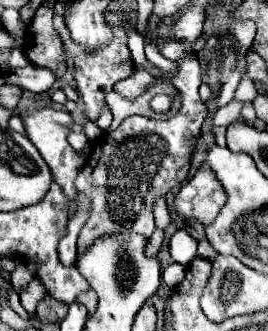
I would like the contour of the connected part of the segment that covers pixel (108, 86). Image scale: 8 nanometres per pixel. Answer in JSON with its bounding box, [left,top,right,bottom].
[54,16,134,120]

